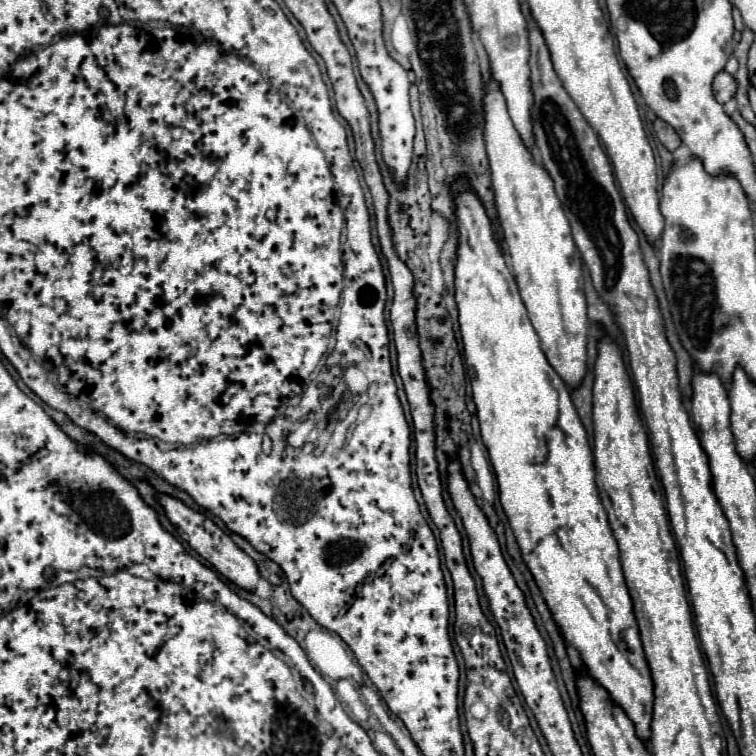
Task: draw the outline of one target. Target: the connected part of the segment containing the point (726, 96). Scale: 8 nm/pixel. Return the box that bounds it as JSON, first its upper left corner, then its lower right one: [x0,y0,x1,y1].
[714,72,736,104]

